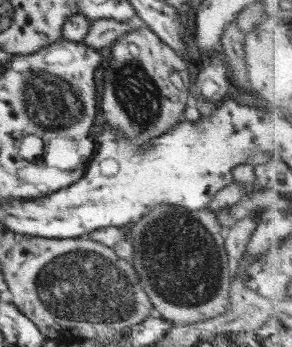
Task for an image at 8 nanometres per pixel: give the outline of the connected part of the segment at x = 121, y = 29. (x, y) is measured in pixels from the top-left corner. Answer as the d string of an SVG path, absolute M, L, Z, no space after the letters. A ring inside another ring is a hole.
M98 19L89 24L82 42L87 47L100 50L109 47L117 38L133 30L132 20L118 22L110 19Z

